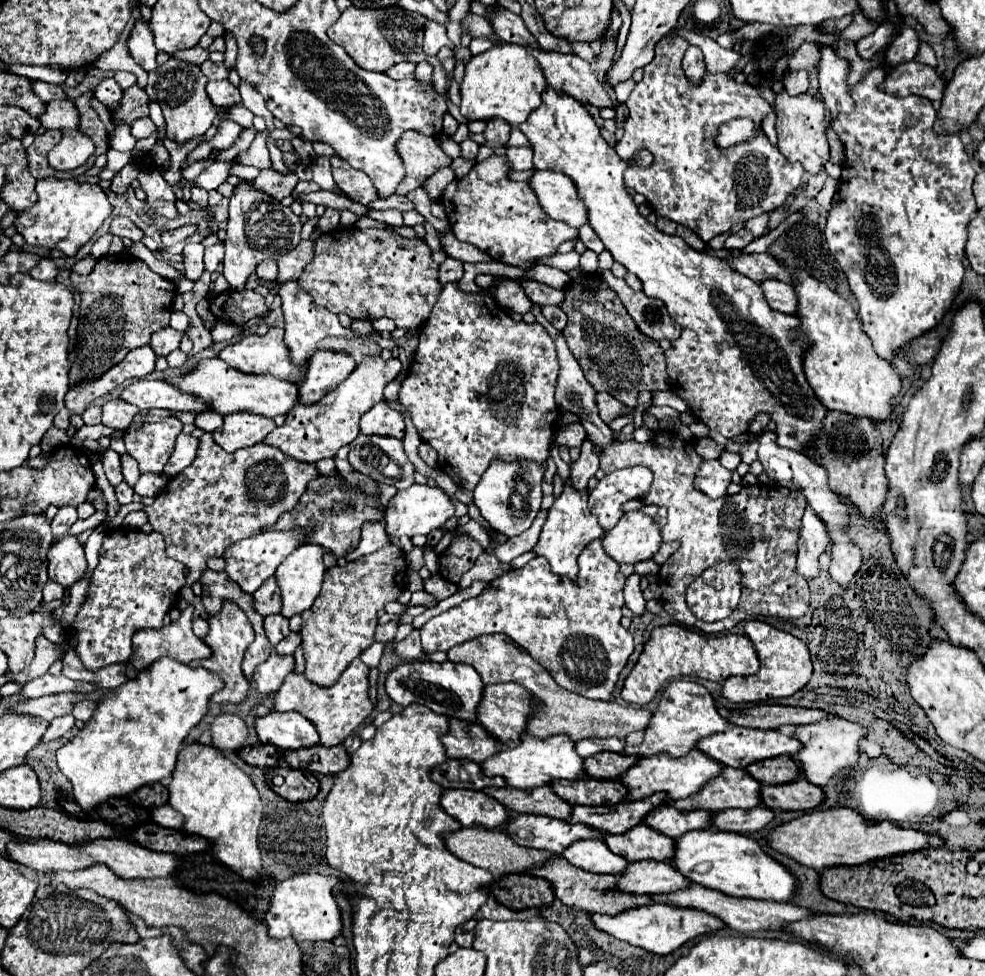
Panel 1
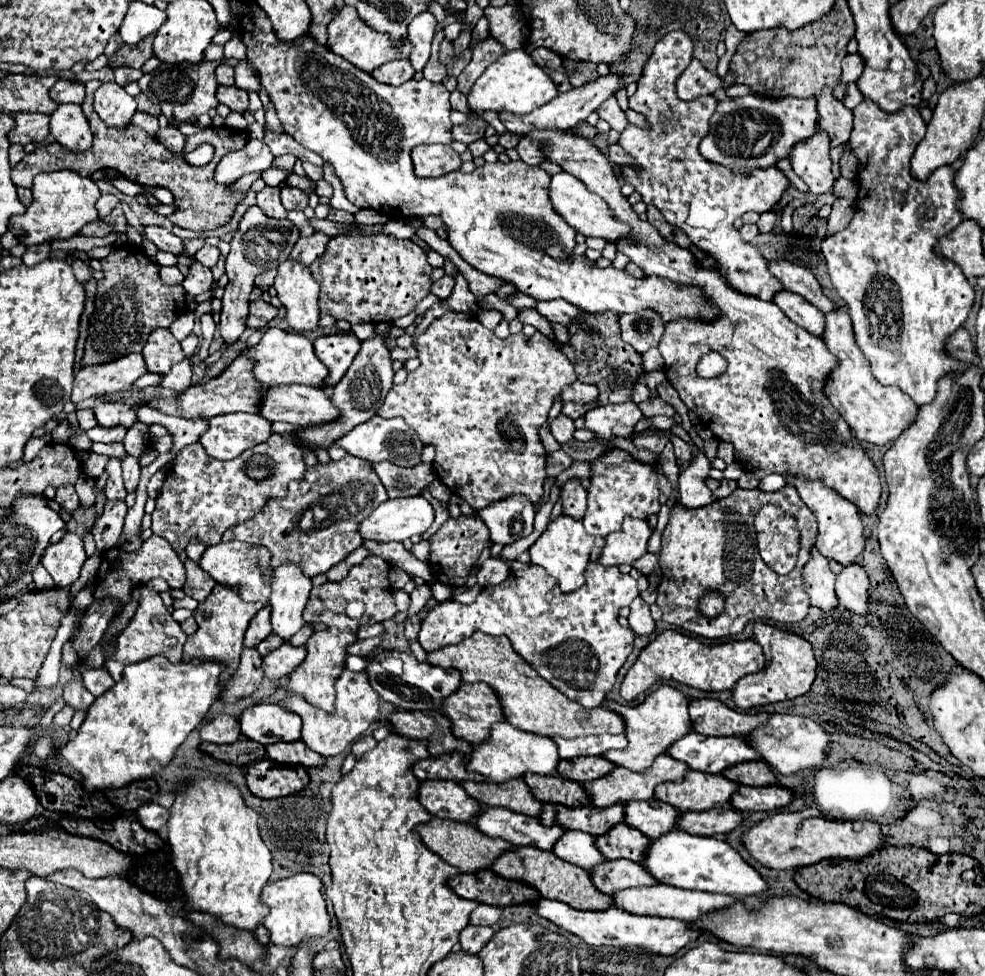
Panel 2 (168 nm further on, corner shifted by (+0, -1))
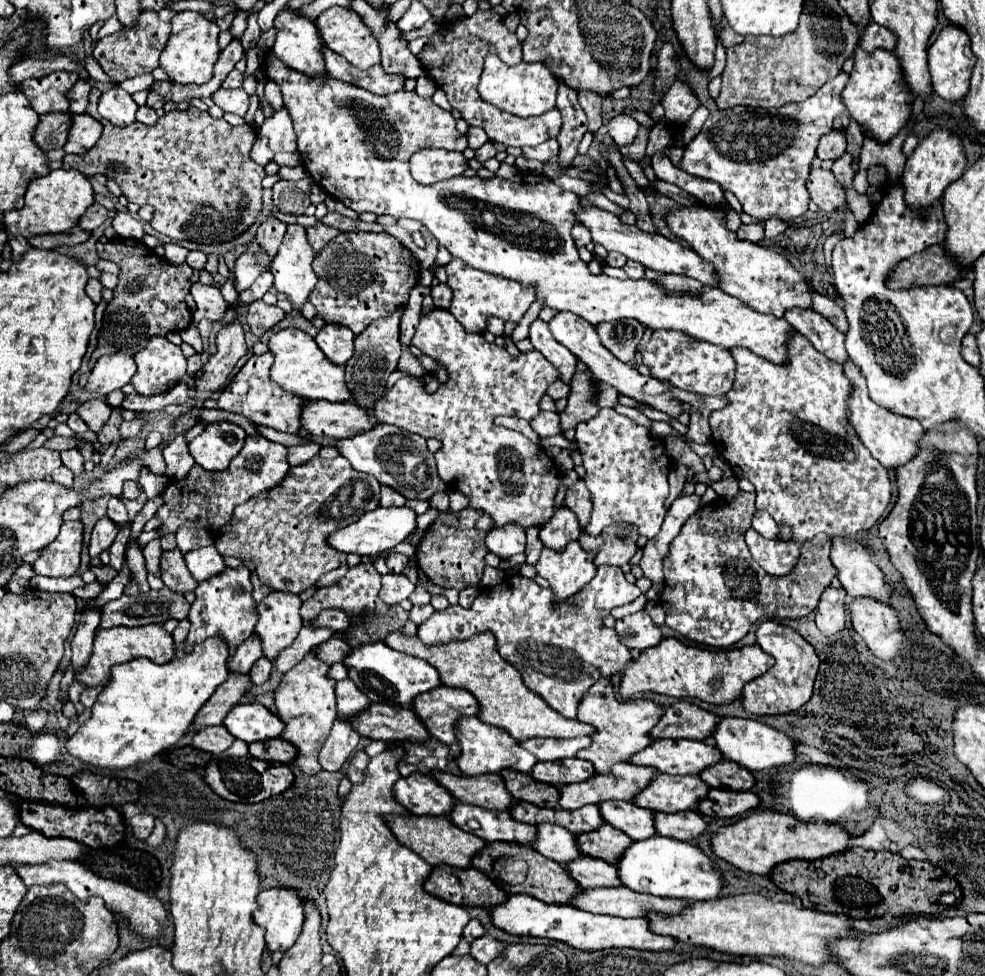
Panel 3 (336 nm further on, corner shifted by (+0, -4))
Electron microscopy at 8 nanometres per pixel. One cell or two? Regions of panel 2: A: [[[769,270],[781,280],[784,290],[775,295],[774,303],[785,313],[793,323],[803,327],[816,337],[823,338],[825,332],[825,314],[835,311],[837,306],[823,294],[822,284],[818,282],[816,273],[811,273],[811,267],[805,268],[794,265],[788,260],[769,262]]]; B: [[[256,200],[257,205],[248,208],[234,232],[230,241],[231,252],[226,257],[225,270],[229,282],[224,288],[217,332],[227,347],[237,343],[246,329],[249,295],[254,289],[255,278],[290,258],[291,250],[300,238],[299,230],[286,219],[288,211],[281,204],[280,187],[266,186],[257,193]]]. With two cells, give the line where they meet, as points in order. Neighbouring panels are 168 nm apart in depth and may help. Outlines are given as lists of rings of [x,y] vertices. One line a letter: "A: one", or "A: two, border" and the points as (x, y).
A: two, border (784, 290), (800, 294), (824, 314)
B: two, border (256, 206), (271, 218), (285, 219)

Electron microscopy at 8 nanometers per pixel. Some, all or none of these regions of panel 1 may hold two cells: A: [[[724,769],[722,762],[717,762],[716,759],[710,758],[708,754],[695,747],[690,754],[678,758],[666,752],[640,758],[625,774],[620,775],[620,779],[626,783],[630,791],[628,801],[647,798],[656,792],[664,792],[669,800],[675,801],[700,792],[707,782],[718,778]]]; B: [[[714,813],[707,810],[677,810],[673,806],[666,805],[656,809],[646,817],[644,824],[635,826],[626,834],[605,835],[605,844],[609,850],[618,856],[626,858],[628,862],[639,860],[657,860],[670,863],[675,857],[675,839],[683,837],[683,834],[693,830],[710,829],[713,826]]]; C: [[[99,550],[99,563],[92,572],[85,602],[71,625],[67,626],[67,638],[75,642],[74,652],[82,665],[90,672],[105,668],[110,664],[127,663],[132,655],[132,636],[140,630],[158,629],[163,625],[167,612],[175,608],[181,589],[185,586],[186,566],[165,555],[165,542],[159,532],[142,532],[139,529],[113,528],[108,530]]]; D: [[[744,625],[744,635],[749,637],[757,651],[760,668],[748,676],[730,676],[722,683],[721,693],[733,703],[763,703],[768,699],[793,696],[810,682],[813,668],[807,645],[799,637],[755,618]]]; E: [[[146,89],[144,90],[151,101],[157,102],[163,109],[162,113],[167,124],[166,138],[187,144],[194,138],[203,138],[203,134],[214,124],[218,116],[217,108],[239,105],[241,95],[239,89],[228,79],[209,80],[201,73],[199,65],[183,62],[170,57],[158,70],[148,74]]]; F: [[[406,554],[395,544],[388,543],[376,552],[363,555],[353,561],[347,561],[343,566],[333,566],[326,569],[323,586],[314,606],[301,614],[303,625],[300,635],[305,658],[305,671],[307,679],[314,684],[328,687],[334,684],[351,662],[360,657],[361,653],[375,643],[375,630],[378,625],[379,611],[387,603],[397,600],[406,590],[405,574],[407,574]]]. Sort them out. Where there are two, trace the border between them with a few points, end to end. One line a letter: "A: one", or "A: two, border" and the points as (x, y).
A: one
B: two, border (644, 823), (659, 831), (674, 839)
C: one
D: one
E: two, border (209, 80), (205, 84), (205, 91), (208, 98), (217, 107)
F: one

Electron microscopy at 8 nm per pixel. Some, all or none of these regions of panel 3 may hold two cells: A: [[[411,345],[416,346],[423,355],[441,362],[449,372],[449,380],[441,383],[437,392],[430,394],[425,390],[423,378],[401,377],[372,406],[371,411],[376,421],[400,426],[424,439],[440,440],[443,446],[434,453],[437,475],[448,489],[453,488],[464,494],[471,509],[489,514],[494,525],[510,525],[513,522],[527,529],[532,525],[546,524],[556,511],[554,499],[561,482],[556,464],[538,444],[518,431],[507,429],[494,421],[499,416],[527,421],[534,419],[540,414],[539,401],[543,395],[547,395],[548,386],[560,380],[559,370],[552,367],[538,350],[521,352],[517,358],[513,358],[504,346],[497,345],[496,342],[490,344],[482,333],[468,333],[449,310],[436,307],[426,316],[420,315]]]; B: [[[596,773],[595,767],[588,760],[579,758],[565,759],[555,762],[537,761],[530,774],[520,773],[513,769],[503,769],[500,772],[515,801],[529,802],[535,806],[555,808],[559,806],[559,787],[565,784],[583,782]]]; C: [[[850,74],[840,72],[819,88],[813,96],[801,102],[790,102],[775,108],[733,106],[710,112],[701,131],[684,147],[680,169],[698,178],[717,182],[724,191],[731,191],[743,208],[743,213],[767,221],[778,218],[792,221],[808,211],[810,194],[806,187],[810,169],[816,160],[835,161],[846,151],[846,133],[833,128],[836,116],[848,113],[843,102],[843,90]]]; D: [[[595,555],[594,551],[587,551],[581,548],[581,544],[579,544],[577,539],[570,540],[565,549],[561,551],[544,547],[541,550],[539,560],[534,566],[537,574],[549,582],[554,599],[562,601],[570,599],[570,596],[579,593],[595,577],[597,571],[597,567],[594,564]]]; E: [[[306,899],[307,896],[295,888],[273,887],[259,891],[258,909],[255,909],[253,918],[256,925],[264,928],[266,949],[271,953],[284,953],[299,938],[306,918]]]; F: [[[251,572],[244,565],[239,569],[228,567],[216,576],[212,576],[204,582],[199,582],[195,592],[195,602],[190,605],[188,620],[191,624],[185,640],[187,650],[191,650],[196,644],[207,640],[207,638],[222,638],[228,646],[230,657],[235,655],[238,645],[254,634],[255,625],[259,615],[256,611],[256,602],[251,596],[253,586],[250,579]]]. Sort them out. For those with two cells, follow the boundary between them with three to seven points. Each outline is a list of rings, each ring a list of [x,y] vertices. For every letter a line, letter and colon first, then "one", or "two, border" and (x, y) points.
A: one
B: two, border (529, 775), (538, 781), (545, 781), (558, 787)
C: two, border (833, 128), (818, 140), (815, 149), (817, 159)
D: one
E: one
F: one

